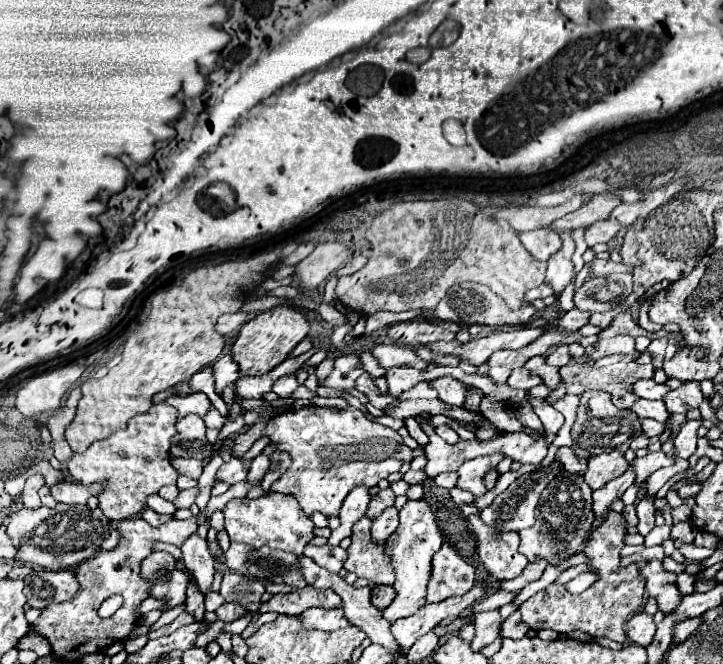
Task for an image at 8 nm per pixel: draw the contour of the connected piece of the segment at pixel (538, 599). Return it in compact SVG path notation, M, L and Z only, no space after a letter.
M608 510L608 518L606 518L604 526L598 526L592 532L592 536L584 548L588 566L594 568L596 582L582 594L570 594L564 584L550 584L548 588L540 590L538 594L528 598L518 608L522 614L522 620L534 630L550 628L560 634L570 634L572 630L582 630L596 638L602 636L602 638L610 638L614 642L624 644L624 640L626 640L624 624L642 608L644 592L646 592L646 588L644 588L646 578L640 574L640 570L644 568L646 562L642 560L642 562L634 562L628 566L620 564L622 562L620 550L624 548L626 532L628 532L628 524L626 524L624 516Z

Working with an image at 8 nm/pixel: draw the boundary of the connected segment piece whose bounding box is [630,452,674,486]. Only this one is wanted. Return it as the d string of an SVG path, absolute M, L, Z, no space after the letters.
M652 452L644 458L636 458L634 462L630 462L630 466L636 472L636 486L642 486L646 482L646 478L656 472L662 466L672 466L674 462L664 454L664 452Z

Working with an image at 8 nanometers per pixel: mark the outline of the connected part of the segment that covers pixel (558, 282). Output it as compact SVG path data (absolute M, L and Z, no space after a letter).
M564 232L562 234L562 250L556 252L548 260L548 270L546 270L546 280L544 280L548 286L552 286L554 296L560 296L562 290L576 278L572 254L574 254L574 242L570 238L570 232Z

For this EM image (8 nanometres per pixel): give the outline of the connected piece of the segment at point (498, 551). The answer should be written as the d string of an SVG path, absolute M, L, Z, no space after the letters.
M480 516L468 518L472 530L476 534L476 550L480 556L482 566L486 568L488 576L496 580L516 578L528 564L526 556L518 552L518 534L496 534L490 526L486 526Z

